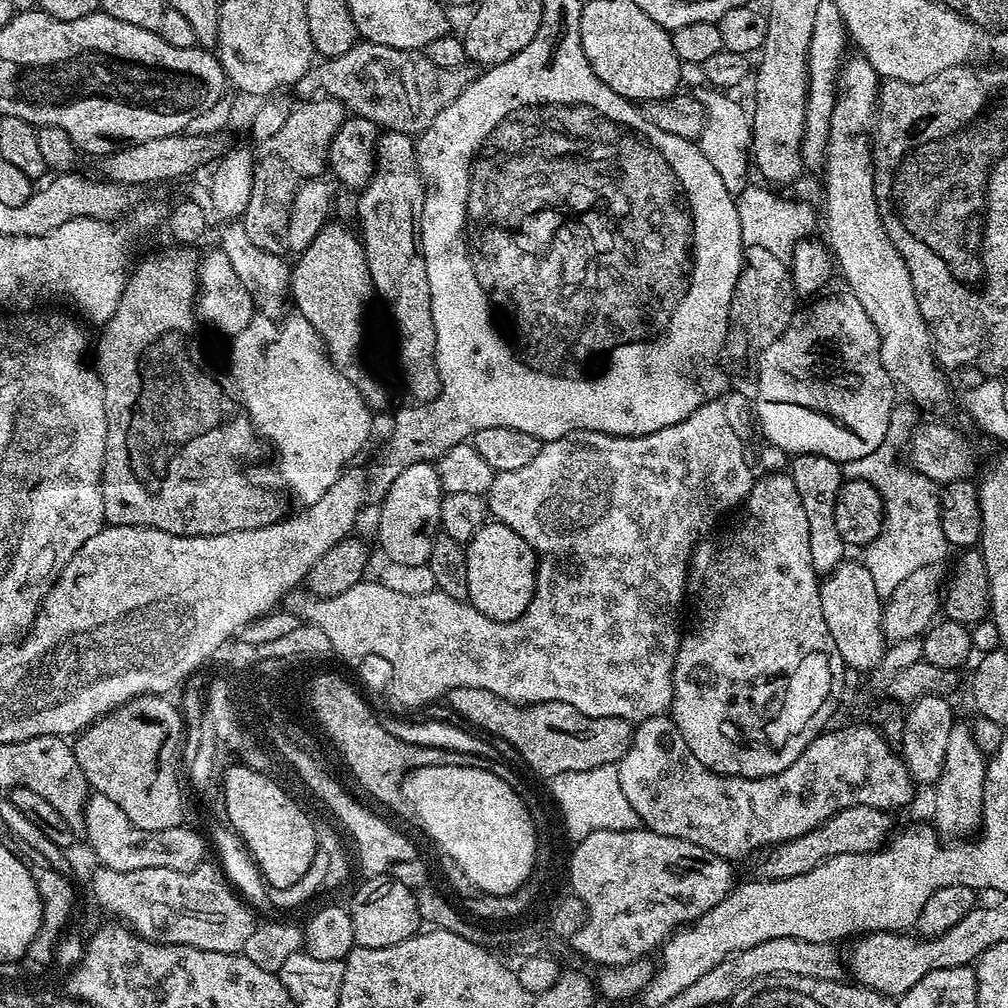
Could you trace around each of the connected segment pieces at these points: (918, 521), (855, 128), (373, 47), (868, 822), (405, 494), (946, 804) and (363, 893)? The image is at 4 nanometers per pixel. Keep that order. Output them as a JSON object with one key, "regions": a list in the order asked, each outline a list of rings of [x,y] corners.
{"regions":[[[[901,406],[893,409],[886,438],[880,443],[878,450],[871,451],[860,459],[845,461],[841,465],[845,479],[868,481],[882,494],[884,529],[881,530],[879,538],[865,545],[864,556],[862,555],[862,563],[869,571],[882,600],[887,599],[914,571],[923,566],[939,565],[942,562],[940,560],[950,552],[941,523],[941,497],[936,482],[915,469],[906,466],[900,468],[896,460],[900,446],[909,441],[917,423],[913,410],[908,406]]],[[[856,54],[845,63],[840,74],[840,87],[836,93],[836,106],[832,111],[830,120],[830,138],[828,139],[828,154],[826,157],[826,165],[824,174],[827,179],[824,184],[824,200],[828,203],[828,240],[827,247],[830,249],[835,263],[838,265],[838,272],[844,275],[844,280],[848,283],[847,291],[854,298],[858,298],[858,302],[862,302],[862,310],[866,310],[866,314],[870,314],[870,322],[874,322],[874,326],[878,330],[878,338],[880,339],[880,361],[882,366],[888,371],[889,376],[897,385],[900,384],[917,400],[920,404],[940,404],[948,396],[948,380],[945,369],[939,367],[936,362],[936,353],[932,351],[932,335],[928,329],[928,323],[922,318],[922,310],[918,310],[918,298],[914,294],[914,282],[910,278],[910,270],[906,266],[906,262],[902,258],[902,254],[898,254],[898,250],[894,246],[894,242],[890,242],[890,234],[886,234],[886,226],[882,222],[882,214],[880,207],[876,201],[876,183],[874,182],[874,162],[872,161],[872,145],[874,143],[874,129],[876,127],[876,117],[878,115],[878,105],[880,102],[880,85],[882,77],[874,70],[874,66],[864,59],[863,56]]],[[[360,40],[346,54],[313,63],[306,74],[302,74],[302,78],[298,78],[298,82],[294,85],[294,92],[296,92],[295,99],[297,101],[338,100],[343,102],[349,113],[368,118],[381,129],[418,136],[429,128],[430,124],[434,122],[434,118],[446,106],[450,106],[450,103],[458,98],[462,90],[466,90],[467,86],[477,79],[479,73],[479,69],[472,64],[443,69],[442,66],[431,62],[430,58],[426,58],[421,49],[398,50],[397,47]]],[[[850,806],[846,810],[842,810],[838,814],[831,816],[822,826],[815,828],[810,834],[804,834],[802,838],[787,840],[776,845],[774,848],[767,849],[763,853],[764,861],[760,864],[759,875],[766,880],[785,880],[786,878],[794,878],[798,874],[806,874],[810,870],[814,870],[814,866],[818,866],[838,854],[866,854],[867,852],[876,852],[879,848],[884,847],[893,835],[892,816],[893,813],[891,811],[883,808]]],[[[432,462],[406,466],[406,470],[394,478],[387,492],[383,493],[380,525],[376,528],[380,548],[388,560],[403,562],[406,566],[429,563],[432,542],[441,531],[440,511],[445,495],[444,487],[440,485],[440,475]]],[[[953,723],[946,745],[946,762],[942,774],[936,779],[932,808],[936,811],[934,827],[944,838],[968,838],[981,827],[983,818],[983,787],[986,786],[988,760],[972,733],[972,724]]],[[[368,878],[347,905],[354,922],[354,938],[361,948],[394,946],[417,935],[422,921],[413,889],[393,878]]]]}

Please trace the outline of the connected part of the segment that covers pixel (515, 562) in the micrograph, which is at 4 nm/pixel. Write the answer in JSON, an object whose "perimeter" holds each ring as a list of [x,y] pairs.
{"perimeter":[[[490,527],[479,528],[466,548],[465,582],[467,591],[472,591],[470,603],[492,620],[516,620],[530,606],[536,589],[536,551],[513,536],[509,528]]]}

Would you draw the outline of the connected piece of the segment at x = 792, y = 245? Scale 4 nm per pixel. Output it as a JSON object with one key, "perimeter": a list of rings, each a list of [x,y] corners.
{"perimeter":[[[746,187],[735,197],[738,226],[747,246],[762,246],[779,260],[787,261],[801,240],[811,237],[816,228],[816,212],[804,200],[783,200],[769,187]]]}

